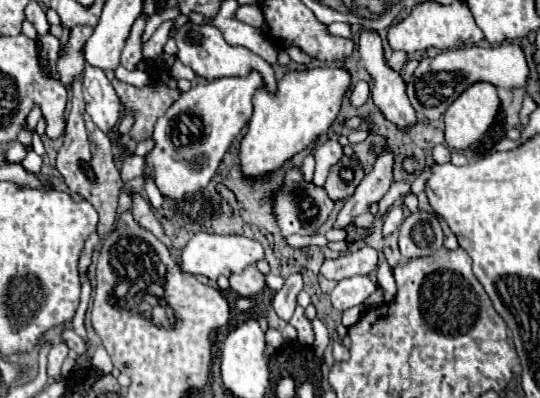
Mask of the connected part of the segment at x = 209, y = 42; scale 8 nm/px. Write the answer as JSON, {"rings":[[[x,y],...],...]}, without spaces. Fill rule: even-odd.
{"rings":[[[188,22],[176,32],[174,40],[178,44],[178,60],[182,64],[190,66],[200,78],[212,82],[212,80],[224,78],[224,76],[248,76],[252,70],[256,70],[264,80],[264,88],[272,94],[276,92],[278,80],[276,80],[276,74],[274,74],[272,66],[266,60],[262,60],[258,54],[250,52],[248,48],[230,46],[216,26],[198,26],[198,24]]]}

